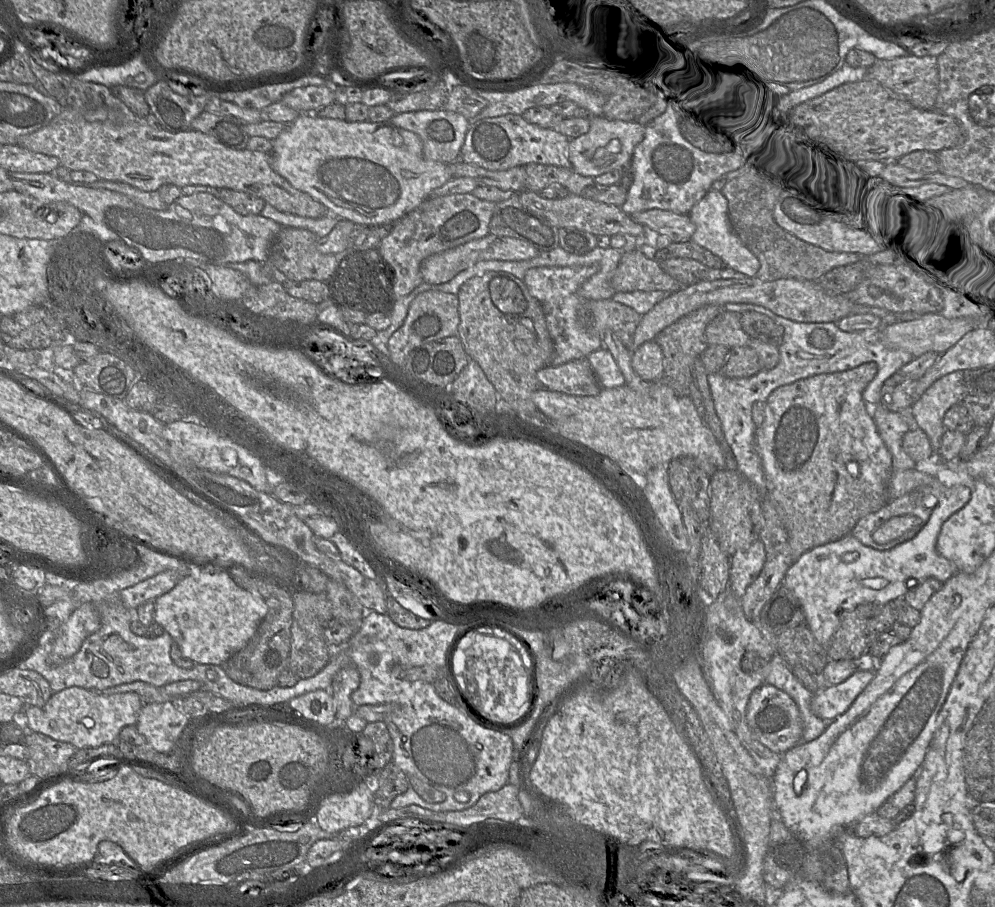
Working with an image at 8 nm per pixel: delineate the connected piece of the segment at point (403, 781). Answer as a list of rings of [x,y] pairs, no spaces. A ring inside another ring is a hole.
[[[391,761],[379,772],[379,787],[374,794],[374,804],[388,809],[391,802],[409,787],[407,775]]]

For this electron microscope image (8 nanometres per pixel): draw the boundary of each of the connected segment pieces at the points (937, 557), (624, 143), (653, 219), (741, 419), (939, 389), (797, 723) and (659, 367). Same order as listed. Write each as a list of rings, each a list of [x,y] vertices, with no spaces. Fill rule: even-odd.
[[[960,484],[947,489],[945,496],[933,509],[929,520],[921,530],[912,539],[892,549],[876,550],[863,545],[853,535],[848,534],[836,541],[804,552],[785,573],[782,585],[799,600],[805,615],[805,624],[817,642],[822,646],[827,646],[830,643],[843,611],[853,609],[857,605],[864,603],[889,603],[898,597],[903,597],[909,589],[923,583],[927,578],[935,578],[941,583],[945,583],[955,575],[958,572],[956,565],[937,552],[936,541],[943,523],[967,504],[971,498],[971,493],[969,487]]]
[[[603,115],[591,116],[589,131],[579,137],[570,139],[567,157],[573,171],[595,178],[631,164],[634,149],[643,140],[644,135],[645,126],[639,122],[609,120]]]
[[[650,209],[629,215],[631,219],[643,225],[646,230],[653,230],[668,236],[672,242],[686,242],[691,240],[696,230],[689,214],[677,214],[662,209]]]
[[[728,303],[728,304],[724,305],[723,307],[724,307],[724,310],[727,310],[729,312],[739,312],[739,313],[742,313],[742,312],[745,312],[745,311],[755,311],[755,312],[758,312],[760,314],[764,314],[764,315],[766,315],[768,317],[770,317],[774,322],[776,322],[777,324],[781,325],[784,328],[783,339],[782,339],[782,341],[781,341],[781,343],[779,345],[779,362],[778,362],[778,364],[774,368],[772,368],[770,370],[764,370],[764,369],[762,369],[758,373],[756,373],[755,375],[753,375],[751,377],[747,377],[747,378],[729,378],[729,377],[725,376],[723,373],[715,373],[715,374],[709,374],[708,375],[708,383],[709,383],[709,386],[710,386],[710,390],[711,390],[711,394],[712,394],[712,398],[713,398],[713,402],[714,402],[714,406],[715,406],[715,410],[716,410],[716,413],[717,413],[717,415],[718,415],[720,421],[721,421],[721,424],[722,424],[722,429],[723,429],[723,432],[724,432],[725,441],[726,441],[727,445],[729,446],[729,448],[731,449],[732,455],[733,455],[733,457],[734,457],[734,459],[736,461],[736,469],[759,492],[759,495],[761,496],[761,509],[762,509],[762,497],[764,495],[768,495],[768,482],[766,480],[765,472],[764,472],[764,469],[763,469],[763,466],[762,466],[762,459],[761,459],[760,454],[758,453],[758,450],[757,450],[757,447],[756,447],[756,426],[755,426],[753,418],[752,418],[752,408],[753,408],[753,406],[757,402],[761,402],[761,401],[766,402],[766,400],[768,399],[768,397],[776,389],[778,389],[779,387],[782,387],[784,385],[788,385],[788,384],[791,384],[791,383],[796,382],[798,380],[805,379],[805,378],[808,378],[808,377],[811,377],[811,376],[814,376],[814,375],[830,374],[830,373],[835,373],[835,372],[843,372],[843,371],[850,370],[850,369],[853,369],[855,367],[858,367],[861,364],[869,363],[869,362],[876,363],[876,365],[877,365],[877,373],[876,373],[875,377],[872,379],[872,381],[864,389],[862,396],[863,396],[863,399],[864,399],[864,401],[866,402],[867,405],[875,405],[875,404],[880,403],[880,391],[881,391],[881,388],[882,388],[884,382],[889,377],[891,377],[893,374],[895,374],[896,372],[898,372],[901,369],[902,366],[904,366],[905,364],[907,364],[908,362],[910,362],[914,357],[910,353],[908,353],[908,352],[906,352],[904,350],[895,349],[895,348],[892,348],[889,345],[887,345],[883,341],[882,333],[879,330],[865,330],[865,331],[845,332],[845,331],[842,331],[841,329],[839,329],[837,327],[836,323],[834,323],[834,322],[807,323],[807,322],[792,321],[790,319],[786,319],[784,317],[781,317],[781,316],[773,313],[771,310],[769,310],[769,309],[767,309],[767,308],[765,308],[763,306],[755,305],[755,304]],[[815,329],[823,329],[823,330],[825,330],[825,332],[827,333],[827,335],[831,338],[832,345],[829,348],[823,348],[823,349],[822,348],[816,348],[814,345],[812,345],[810,343],[810,335],[811,335],[811,333]]]
[[[958,370],[937,379],[911,407],[917,427],[928,436],[935,455],[946,431],[944,415],[950,407],[961,402],[963,397],[963,371]]]
[[[767,683],[752,692],[746,721],[755,737],[775,753],[784,754],[801,742],[803,723],[797,704],[787,693]]]
[[[647,341],[632,353],[632,367],[643,381],[660,381],[664,373],[664,355],[660,345]]]

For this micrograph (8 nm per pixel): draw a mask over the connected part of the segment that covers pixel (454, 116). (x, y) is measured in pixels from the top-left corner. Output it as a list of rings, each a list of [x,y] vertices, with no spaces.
[[[440,108],[395,114],[390,121],[395,126],[419,136],[422,141],[422,152],[425,159],[445,164],[451,164],[460,159],[460,151],[469,128],[468,119],[461,114]]]

